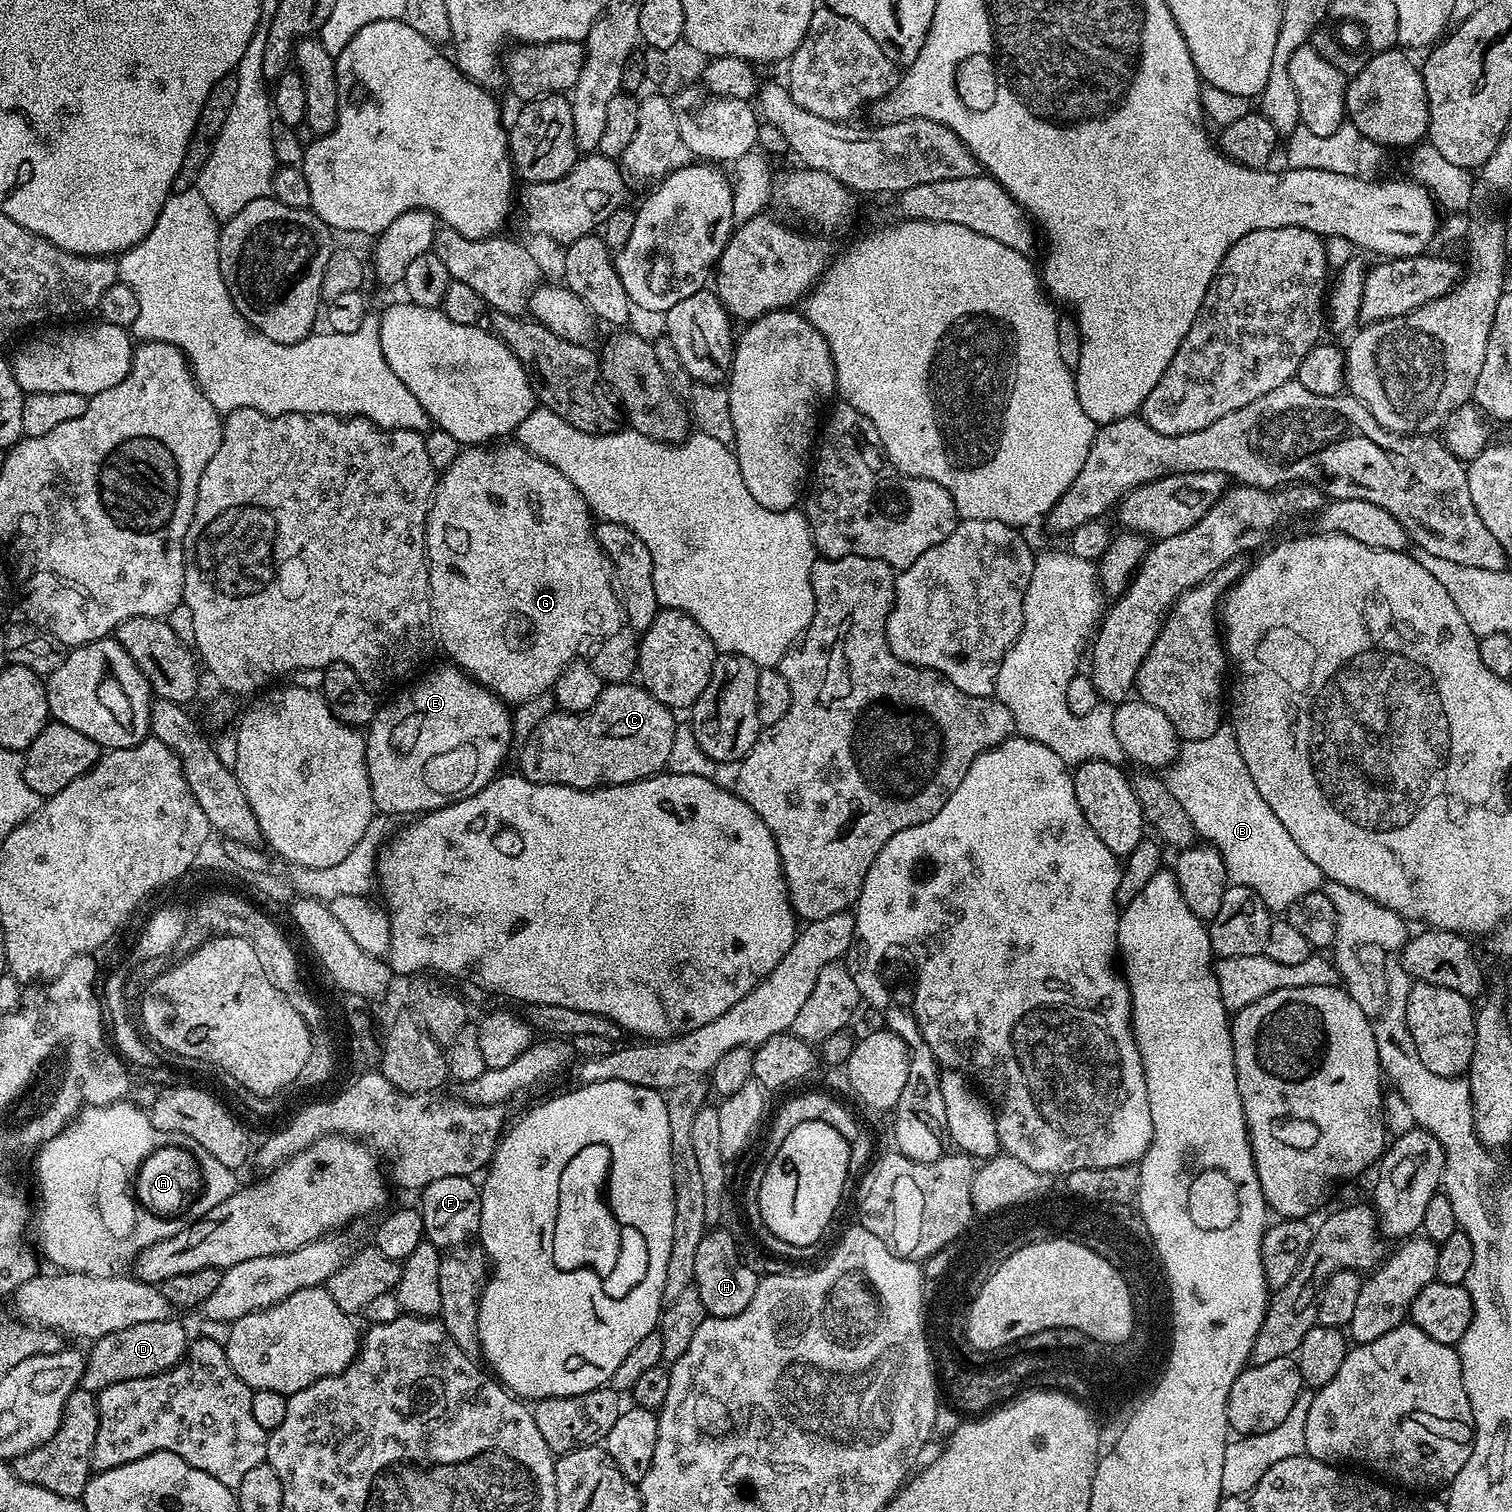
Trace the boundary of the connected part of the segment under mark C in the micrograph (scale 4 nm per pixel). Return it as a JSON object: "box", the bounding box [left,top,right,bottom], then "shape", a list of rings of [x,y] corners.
{"box":[519,683,678,788],"shape":[[[609,683],[590,710],[557,710],[538,722],[538,730],[523,741],[519,775],[530,782],[571,788],[602,788],[647,780],[667,769],[678,723],[672,716],[673,709],[658,702],[639,683]]]}

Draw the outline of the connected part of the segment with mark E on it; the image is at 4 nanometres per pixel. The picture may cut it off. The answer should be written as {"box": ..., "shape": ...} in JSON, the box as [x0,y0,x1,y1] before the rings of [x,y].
{"box":[364,662,514,817],"shape":[[[444,662],[441,668],[430,669],[417,684],[398,693],[389,704],[381,703],[376,709],[376,717],[367,725],[364,749],[375,811],[411,817],[445,808],[462,798],[478,794],[478,790],[496,779],[503,769],[500,767],[512,744],[514,737],[509,705],[461,668]]]}

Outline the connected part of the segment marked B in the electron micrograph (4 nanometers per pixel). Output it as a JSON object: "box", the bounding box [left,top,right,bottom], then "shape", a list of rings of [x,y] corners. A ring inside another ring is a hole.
{"box":[1162,723,1321,910],"shape":[[[1221,723],[1210,738],[1183,741],[1162,779],[1194,822],[1197,837],[1222,854],[1229,881],[1254,890],[1268,909],[1287,910],[1298,898],[1321,887],[1318,866],[1302,854],[1298,842],[1286,834],[1286,826],[1266,806],[1266,798],[1258,794],[1254,778],[1242,762],[1242,750],[1238,750],[1231,723]]]}

